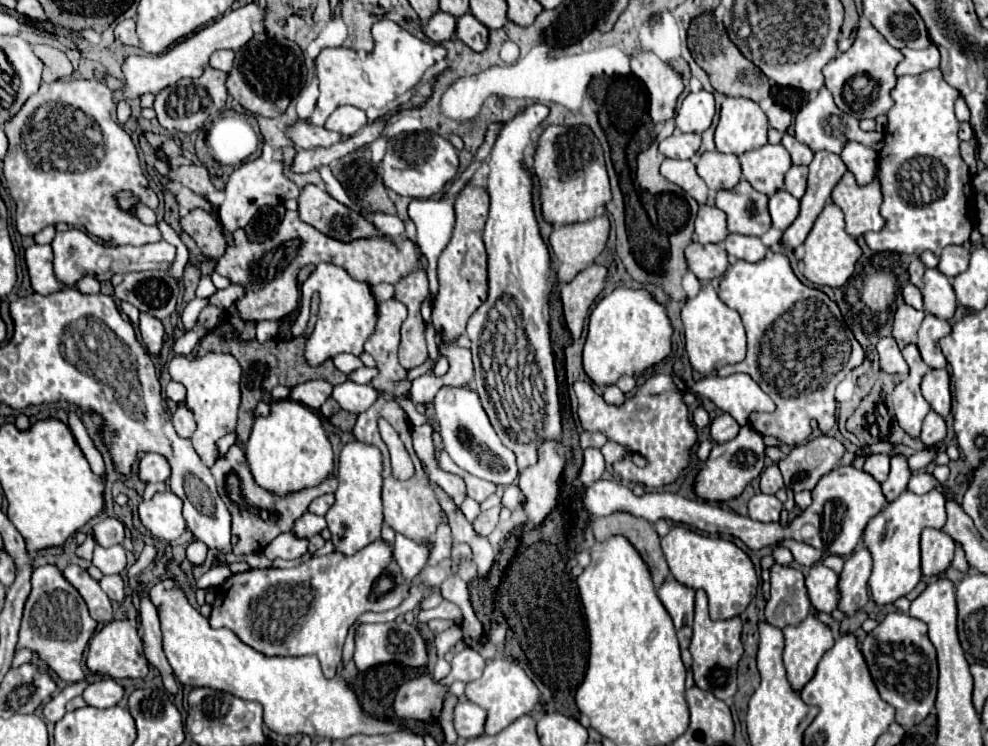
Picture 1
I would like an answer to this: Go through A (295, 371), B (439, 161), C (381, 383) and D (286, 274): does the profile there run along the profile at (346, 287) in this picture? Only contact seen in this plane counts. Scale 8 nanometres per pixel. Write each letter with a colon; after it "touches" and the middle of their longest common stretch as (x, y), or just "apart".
A: touches (307, 363)
B: apart
C: touches (374, 328)
D: touches (346, 271)

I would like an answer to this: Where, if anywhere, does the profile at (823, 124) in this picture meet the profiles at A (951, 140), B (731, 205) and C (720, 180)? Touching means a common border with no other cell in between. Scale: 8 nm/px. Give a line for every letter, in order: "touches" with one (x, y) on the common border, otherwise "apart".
A: touches (882, 144)
B: apart
C: apart

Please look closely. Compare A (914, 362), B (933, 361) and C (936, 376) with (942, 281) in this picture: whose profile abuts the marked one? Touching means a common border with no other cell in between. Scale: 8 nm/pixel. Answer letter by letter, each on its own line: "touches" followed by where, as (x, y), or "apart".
A: apart
B: touches (937, 316)
C: apart

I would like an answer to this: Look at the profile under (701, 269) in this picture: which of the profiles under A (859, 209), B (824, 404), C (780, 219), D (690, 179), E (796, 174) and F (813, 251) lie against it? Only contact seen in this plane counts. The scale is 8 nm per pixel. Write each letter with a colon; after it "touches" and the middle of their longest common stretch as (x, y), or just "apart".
A: apart
B: touches (724, 273)
C: apart
D: apart
E: apart
F: apart

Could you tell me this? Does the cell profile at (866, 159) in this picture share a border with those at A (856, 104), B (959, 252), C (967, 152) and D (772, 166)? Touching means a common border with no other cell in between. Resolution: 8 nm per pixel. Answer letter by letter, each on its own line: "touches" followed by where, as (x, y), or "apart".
A: apart
B: apart
C: apart
D: apart

